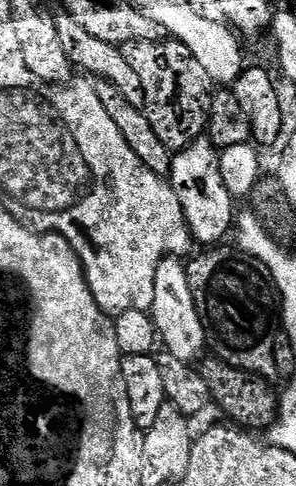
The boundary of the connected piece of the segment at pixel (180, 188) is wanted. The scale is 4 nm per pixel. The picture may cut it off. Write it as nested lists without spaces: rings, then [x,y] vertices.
[[[206,136],[198,137],[192,145],[186,145],[171,158],[169,180],[177,199],[181,199],[181,211],[185,211],[187,226],[192,238],[200,246],[215,247],[227,232],[232,232],[237,221],[236,202],[221,177],[220,150]]]

